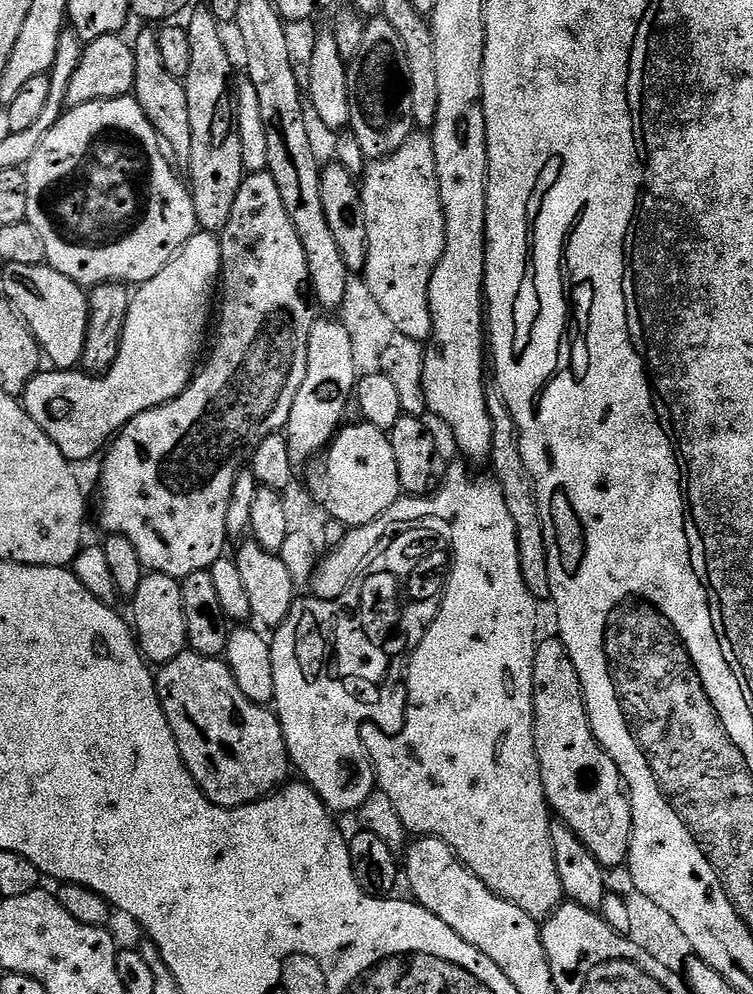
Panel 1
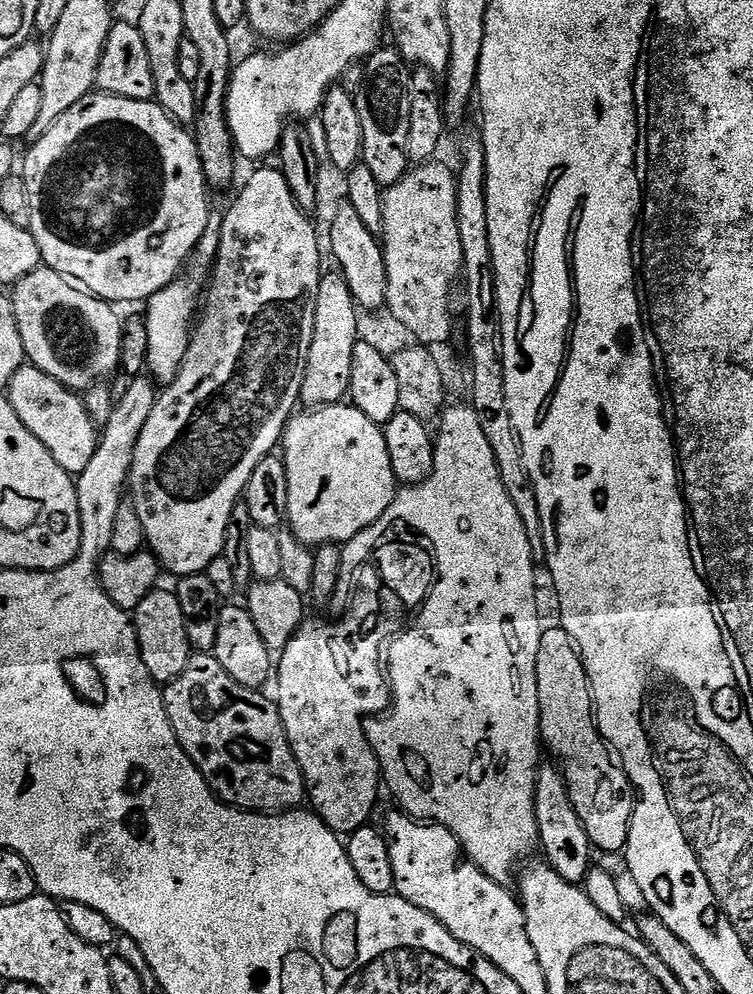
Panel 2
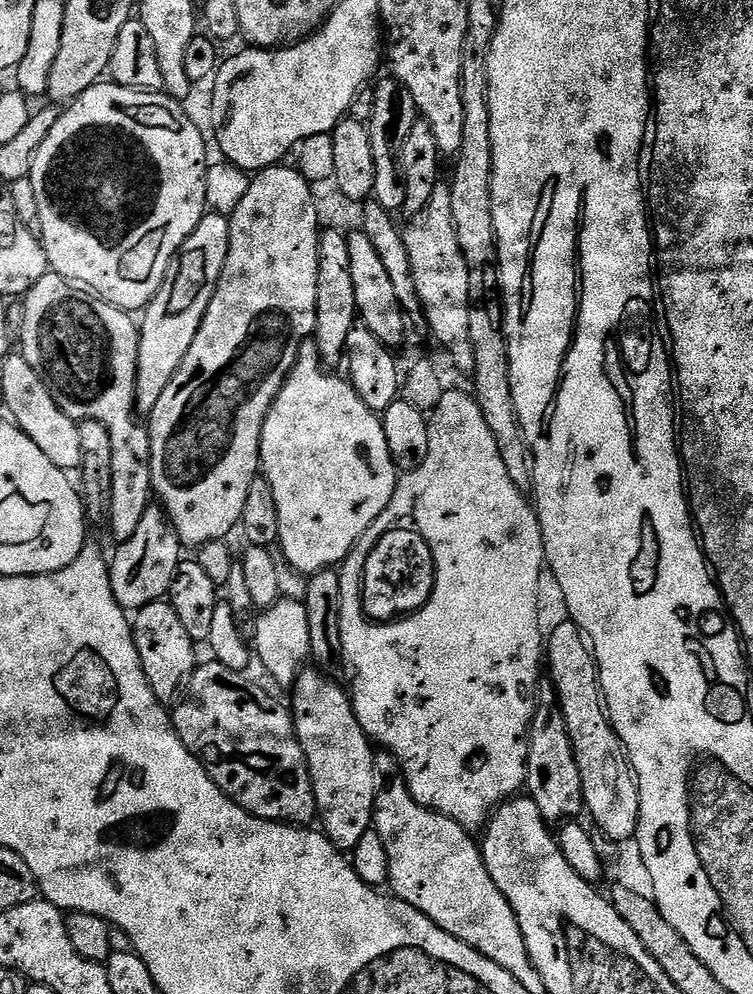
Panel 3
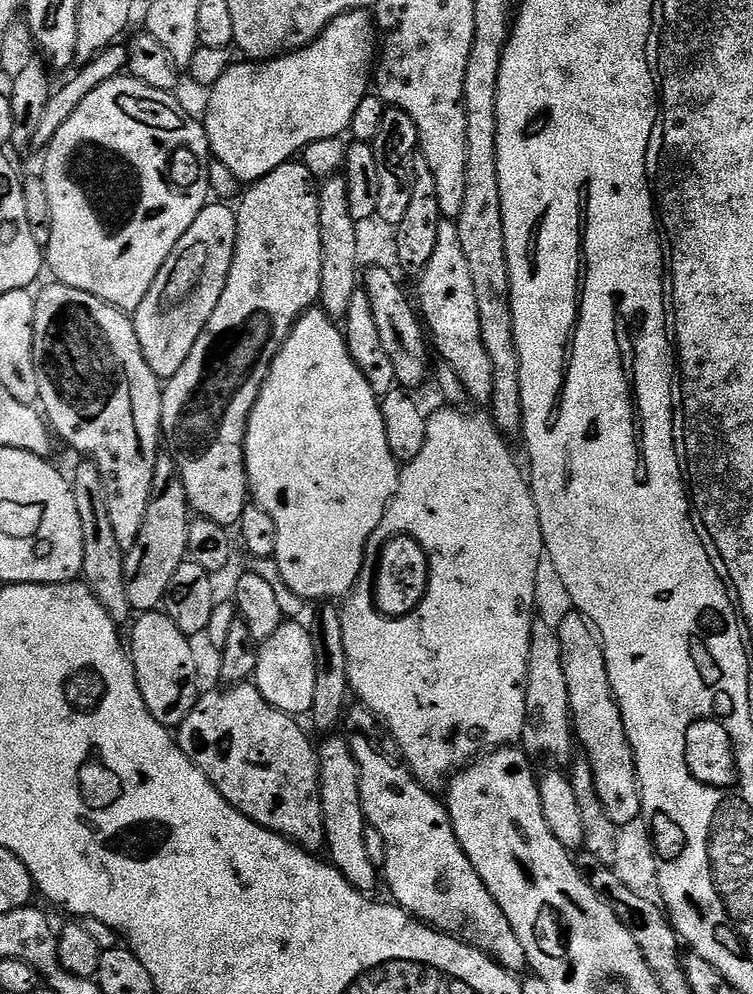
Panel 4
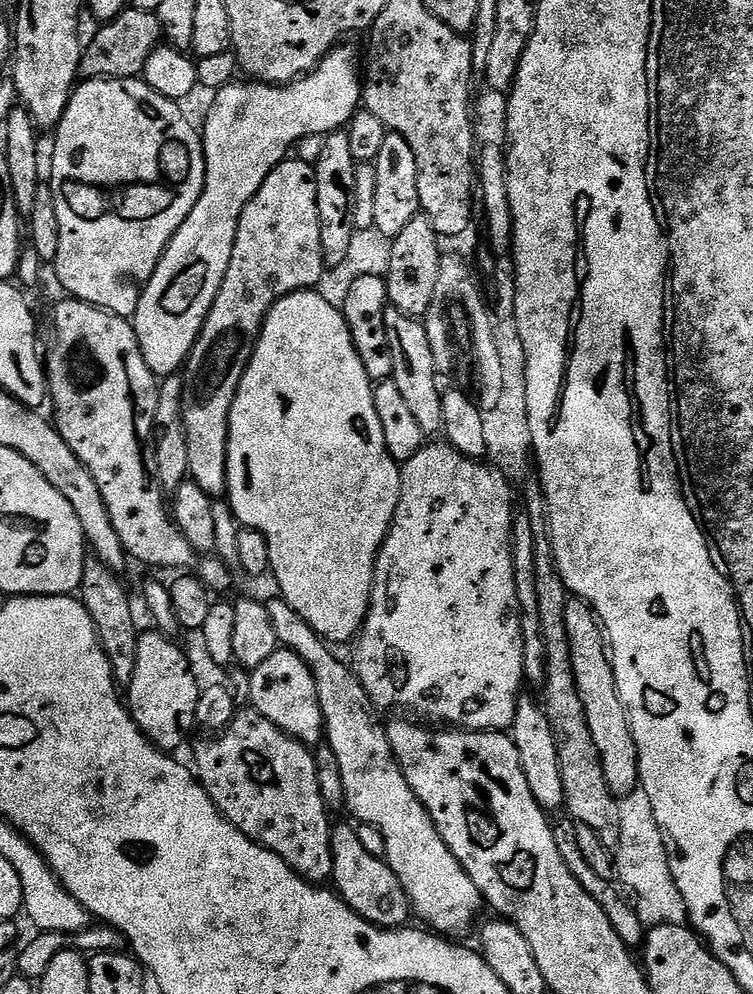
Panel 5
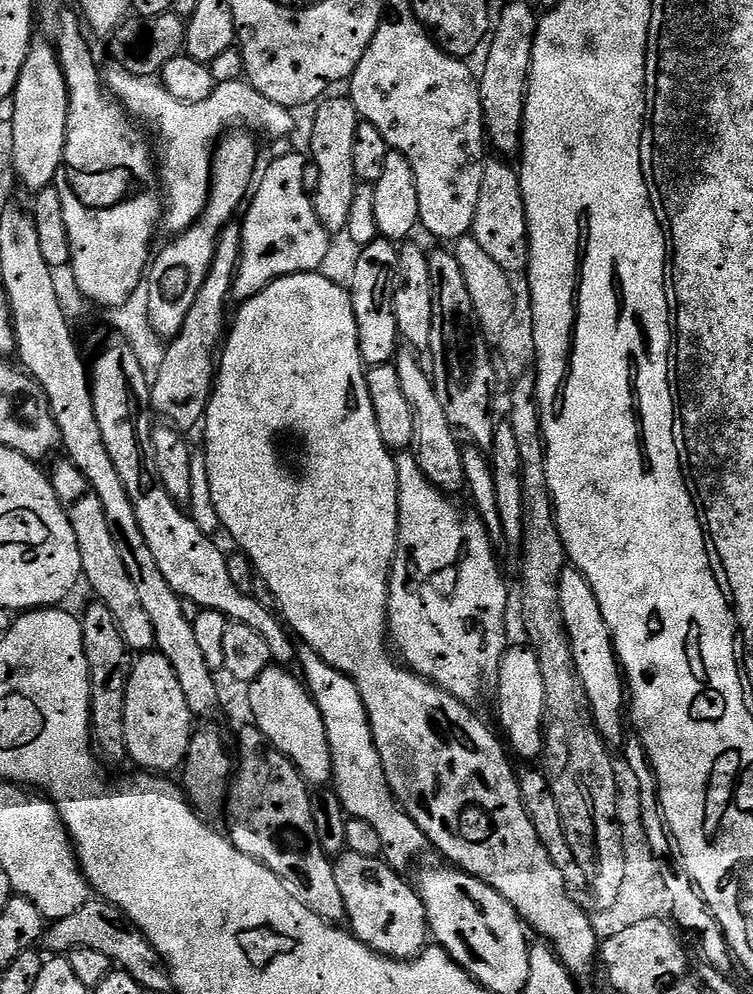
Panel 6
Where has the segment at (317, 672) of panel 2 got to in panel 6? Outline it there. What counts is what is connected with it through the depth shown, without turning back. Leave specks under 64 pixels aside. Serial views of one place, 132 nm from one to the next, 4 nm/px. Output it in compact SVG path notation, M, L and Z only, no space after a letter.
M347 850L335 857L332 869L338 882L338 894L346 906L346 924L352 935L379 956L411 960L424 951L430 940L428 915L419 891L404 881L387 860L380 856L363 856Z

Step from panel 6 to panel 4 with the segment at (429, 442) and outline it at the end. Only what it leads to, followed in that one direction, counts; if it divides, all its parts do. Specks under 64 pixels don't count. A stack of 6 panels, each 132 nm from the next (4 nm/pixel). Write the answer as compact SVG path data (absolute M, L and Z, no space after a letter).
M369 267L366 274L362 276L362 291L370 298L370 310L374 310L374 323L378 326L378 335L382 337L382 347L390 358L390 363L394 365L397 385L404 390L413 390L424 379L430 376L430 360L428 364L428 348L430 352L430 340L426 335L425 325L418 315L418 308L415 303L408 301L408 296L404 293L404 288L395 280L393 273L386 269Z

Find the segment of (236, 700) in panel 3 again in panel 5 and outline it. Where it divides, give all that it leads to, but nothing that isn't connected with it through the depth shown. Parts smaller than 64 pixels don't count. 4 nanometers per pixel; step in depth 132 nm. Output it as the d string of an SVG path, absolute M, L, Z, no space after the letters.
M255 710L241 711L227 728L204 739L208 740L200 740L196 744L194 772L209 798L215 802L216 809L254 843L278 854L303 880L317 886L331 881L333 825L328 824L330 812L325 808L318 790L318 770L313 749L287 736L277 724Z

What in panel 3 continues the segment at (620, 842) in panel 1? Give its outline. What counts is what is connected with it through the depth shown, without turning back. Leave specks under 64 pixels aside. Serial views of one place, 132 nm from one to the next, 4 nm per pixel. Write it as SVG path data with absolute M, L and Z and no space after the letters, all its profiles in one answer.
M564 618L564 621L553 630L552 633L547 633L546 636L546 672L550 677L550 683L553 688L556 689L556 698L562 710L562 714L566 718L566 726L568 727L568 733L570 734L570 742L574 746L574 754L576 755L576 761L578 762L578 770L582 774L582 790L584 791L584 807L587 815L592 815L592 820L596 823L595 827L599 831L603 832L605 836L610 837L614 842L623 842L625 840L631 840L636 835L636 827L640 821L640 788L636 785L636 778L632 775L632 769L628 763L628 757L624 750L624 745L621 744L618 734L612 729L612 721L609 720L607 711L604 706L604 698L600 690L600 669L596 666L596 655L592 652L592 646L588 643L587 636L584 635L584 631L576 625L571 618Z

